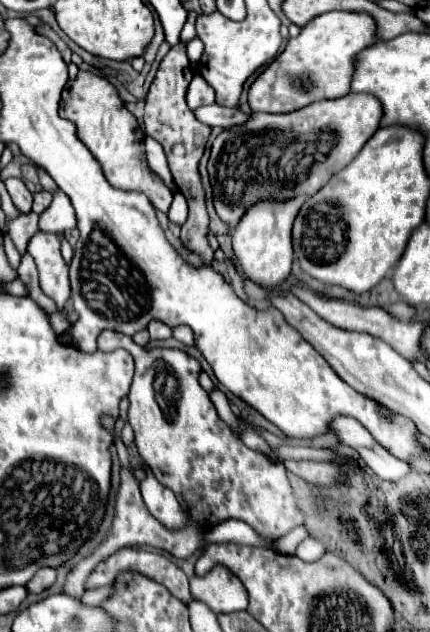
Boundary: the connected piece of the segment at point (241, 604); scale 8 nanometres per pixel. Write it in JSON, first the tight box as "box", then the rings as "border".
{"box":[190,565,248,613],"border":[[[220,565],[204,577],[194,575],[190,579],[190,591],[194,599],[206,603],[214,613],[244,611],[248,607],[248,593],[242,581]]]}

